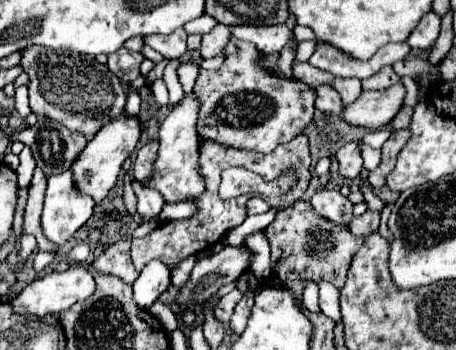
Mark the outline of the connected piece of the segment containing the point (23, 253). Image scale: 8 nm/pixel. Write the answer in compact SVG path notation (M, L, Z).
M23 234L20 240L20 261L18 261L18 263L25 265L29 256L36 248L36 238L30 234Z

